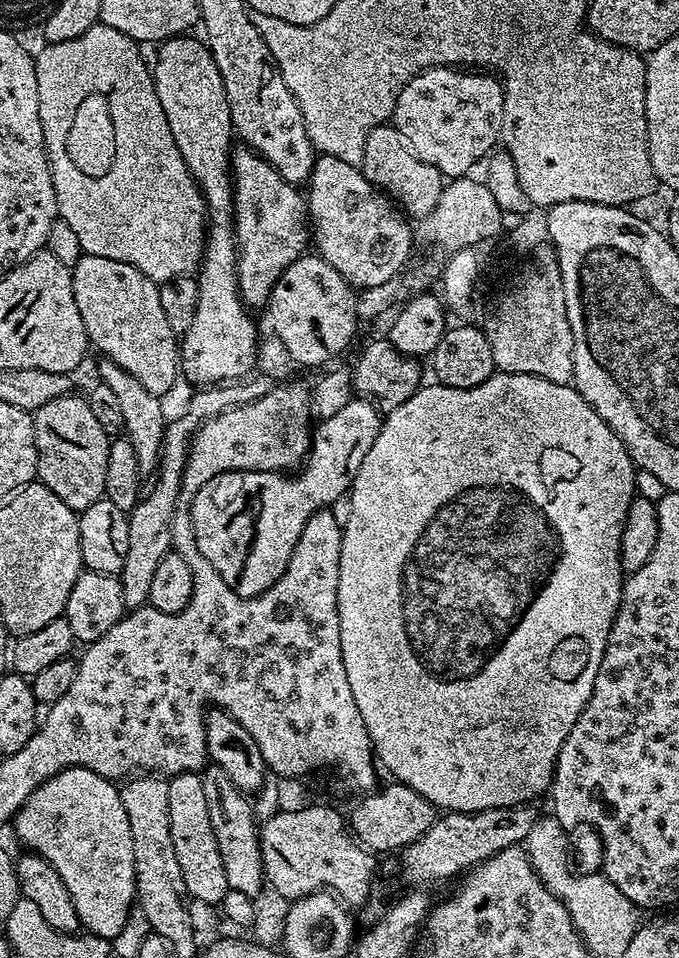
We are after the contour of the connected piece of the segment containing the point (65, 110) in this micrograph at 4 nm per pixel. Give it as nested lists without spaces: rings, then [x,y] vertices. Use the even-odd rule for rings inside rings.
[[[97,22],[86,34],[76,40],[67,40],[57,44],[48,44],[39,53],[35,53],[36,77],[38,78],[38,102],[40,117],[44,131],[44,146],[48,149],[48,163],[52,166],[52,181],[56,191],[56,207],[59,219],[65,220],[78,234],[78,242],[85,254],[98,258],[114,258],[118,262],[126,262],[134,266],[146,278],[162,285],[167,280],[195,273],[200,267],[200,259],[204,256],[204,238],[206,235],[206,209],[204,195],[196,185],[196,180],[188,173],[182,154],[178,154],[178,142],[174,142],[174,134],[170,134],[170,122],[166,122],[166,114],[162,111],[162,102],[158,102],[156,87],[152,81],[149,65],[144,65],[135,43],[120,42],[116,44],[118,33],[110,26]]]

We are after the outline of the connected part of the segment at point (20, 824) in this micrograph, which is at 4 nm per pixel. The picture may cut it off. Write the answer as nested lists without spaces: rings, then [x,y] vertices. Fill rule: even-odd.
[[[67,768],[37,786],[34,794],[16,813],[15,828],[17,838],[29,844],[35,855],[50,862],[50,866],[58,870],[58,878],[66,882],[66,890],[70,890],[70,898],[74,898],[83,931],[109,942],[115,941],[116,936],[122,934],[122,926],[126,926],[136,900],[134,842],[130,842],[130,822],[122,806],[119,787],[113,781],[94,774],[94,770]]]

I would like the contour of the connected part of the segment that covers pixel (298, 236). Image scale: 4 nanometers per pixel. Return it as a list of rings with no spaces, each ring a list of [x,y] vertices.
[[[247,146],[232,149],[232,222],[236,234],[236,281],[249,309],[263,309],[286,266],[305,255],[310,244],[308,206],[301,189],[286,182]]]

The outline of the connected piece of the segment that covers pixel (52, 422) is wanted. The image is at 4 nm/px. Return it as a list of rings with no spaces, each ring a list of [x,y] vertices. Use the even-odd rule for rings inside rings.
[[[76,395],[59,396],[54,402],[46,402],[46,406],[34,413],[32,424],[36,428],[34,442],[38,450],[36,474],[39,483],[54,490],[66,506],[79,514],[103,497],[110,438],[94,419],[87,399]]]

